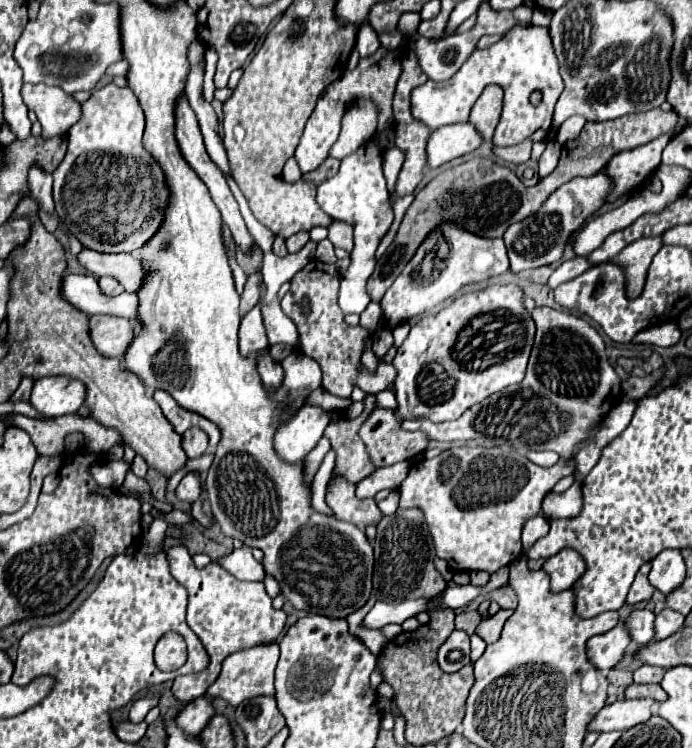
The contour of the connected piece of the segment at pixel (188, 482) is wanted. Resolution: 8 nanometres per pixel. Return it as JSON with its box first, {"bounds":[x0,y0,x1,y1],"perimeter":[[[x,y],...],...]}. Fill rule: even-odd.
{"bounds":[177,471,203,503],"perimeter":[[[193,471],[193,473],[187,473],[185,479],[179,483],[177,487],[177,497],[185,503],[193,503],[201,497],[201,491],[203,491],[203,475],[199,471]]]}

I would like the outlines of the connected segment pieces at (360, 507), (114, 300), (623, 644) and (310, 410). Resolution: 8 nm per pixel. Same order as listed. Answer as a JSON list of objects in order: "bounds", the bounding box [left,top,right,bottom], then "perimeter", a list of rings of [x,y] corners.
[{"bounds":[325,481,383,527],"perimeter":[[[341,481],[341,485],[333,485],[333,489],[327,491],[325,503],[331,507],[337,519],[359,527],[379,523],[383,517],[375,499],[357,499],[355,485],[349,485],[347,481]]]},{"bounds":[61,275,139,323],"perimeter":[[[65,275],[61,293],[71,305],[85,311],[87,315],[121,315],[139,323],[137,293],[123,291],[121,295],[105,297],[93,275]]]},{"bounds":[587,623,631,671],"perimeter":[[[619,623],[609,633],[595,635],[587,641],[587,657],[597,669],[609,671],[623,659],[629,645],[631,645],[629,631],[623,623]]]},{"bounds":[275,405,329,461],"perimeter":[[[303,405],[289,421],[285,421],[275,435],[275,449],[285,461],[301,461],[317,445],[325,427],[329,425],[329,413],[315,405]]]}]

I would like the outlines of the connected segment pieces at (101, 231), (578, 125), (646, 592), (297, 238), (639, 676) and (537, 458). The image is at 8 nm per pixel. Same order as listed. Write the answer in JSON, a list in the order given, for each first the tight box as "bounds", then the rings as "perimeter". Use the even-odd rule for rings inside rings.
[{"bounds":[53,83,169,253],"perimeter":[[[113,83],[93,91],[91,99],[83,103],[81,121],[69,129],[67,155],[53,173],[53,199],[63,227],[75,235],[83,247],[99,253],[131,253],[157,233],[169,205],[169,189],[165,185],[163,169],[141,143],[143,129],[145,117],[135,93],[129,87],[121,89]]]},{"bounds":[556,116,586,145],"perimeter":[[[572,116],[568,118],[559,128],[556,134],[556,141],[565,145],[567,141],[573,141],[579,136],[586,120],[582,116]]]},{"bounds":[627,563,653,605],"perimeter":[[[645,563],[641,569],[639,569],[639,573],[637,573],[637,577],[635,577],[635,581],[633,581],[633,585],[631,585],[631,589],[629,589],[629,595],[627,595],[627,605],[637,605],[637,603],[641,603],[641,601],[647,601],[647,599],[651,599],[651,595],[653,595],[653,587],[651,587],[651,583],[647,581],[647,575],[649,575],[649,571],[651,571],[651,563]]]},{"bounds":[286,231,309,253],"perimeter":[[[300,231],[286,240],[288,253],[296,253],[300,251],[309,241],[309,233]]]},{"bounds":[633,665,665,683],"perimeter":[[[641,665],[637,671],[633,671],[635,683],[661,683],[663,675],[665,675],[665,669],[651,667],[651,665]]]},{"bounds":[527,451,559,467],"perimeter":[[[529,451],[527,459],[533,461],[535,465],[539,465],[539,467],[551,467],[559,461],[559,455],[551,453],[551,451]]]}]

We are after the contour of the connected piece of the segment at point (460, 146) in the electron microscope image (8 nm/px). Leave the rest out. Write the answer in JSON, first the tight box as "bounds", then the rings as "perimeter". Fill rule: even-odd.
{"bounds":[427,123,483,167],"perimeter":[[[455,123],[441,127],[431,133],[427,143],[427,163],[429,167],[439,167],[455,157],[475,151],[483,143],[483,137],[477,133],[475,125]]]}

